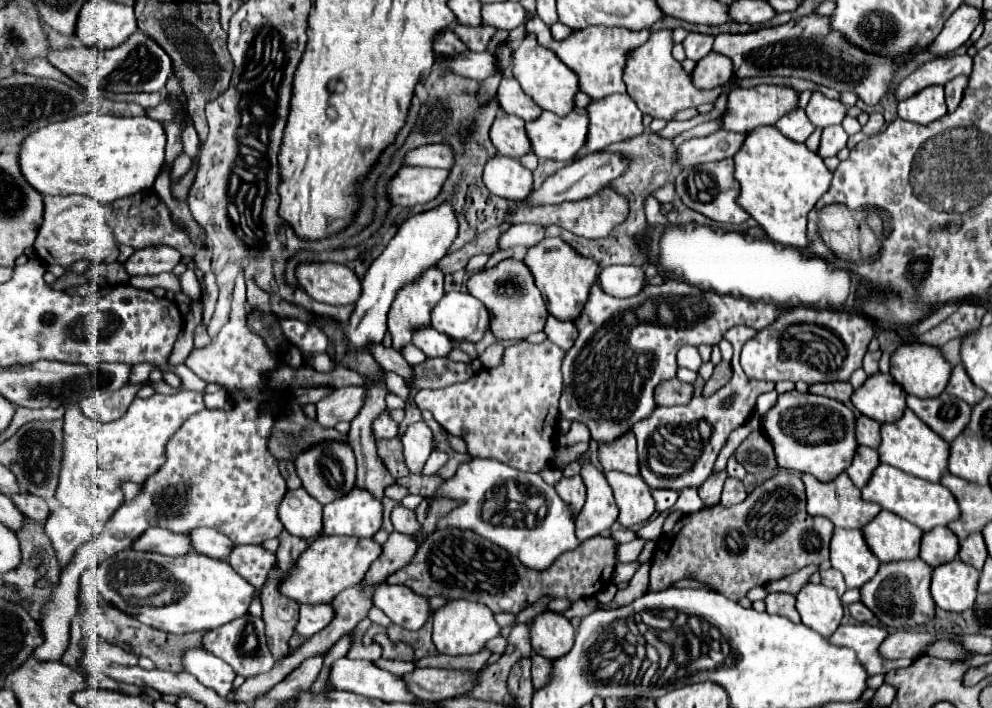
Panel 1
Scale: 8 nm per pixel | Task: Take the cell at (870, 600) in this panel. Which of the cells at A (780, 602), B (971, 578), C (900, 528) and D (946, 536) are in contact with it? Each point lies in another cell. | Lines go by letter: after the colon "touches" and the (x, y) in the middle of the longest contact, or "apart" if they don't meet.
A: apart
B: touches (930, 591)
C: touches (899, 560)
D: touches (925, 562)

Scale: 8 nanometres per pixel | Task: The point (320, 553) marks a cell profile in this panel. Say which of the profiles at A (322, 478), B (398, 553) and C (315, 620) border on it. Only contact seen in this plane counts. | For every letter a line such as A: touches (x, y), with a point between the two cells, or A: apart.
A: apart
B: touches (372, 563)
C: touches (314, 603)

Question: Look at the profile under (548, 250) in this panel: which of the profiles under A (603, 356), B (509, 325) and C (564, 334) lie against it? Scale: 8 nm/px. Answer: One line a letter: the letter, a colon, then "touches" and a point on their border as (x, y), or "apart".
A: touches (586, 301)
B: touches (535, 285)
C: touches (560, 319)

